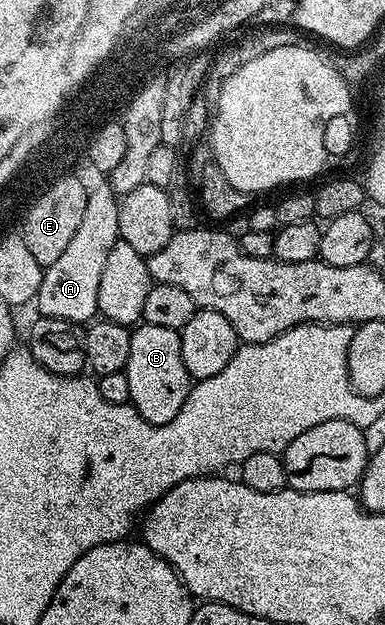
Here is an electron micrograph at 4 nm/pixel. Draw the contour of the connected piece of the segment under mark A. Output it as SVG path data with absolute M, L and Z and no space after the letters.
M108 183L92 186L89 189L87 207L79 228L67 243L63 255L55 263L44 266L41 275L41 286L35 298L37 313L43 317L67 319L78 323L89 323L98 316L99 279L103 279L103 266L107 264L107 255L111 247L119 240L119 219L117 214L118 196Z

